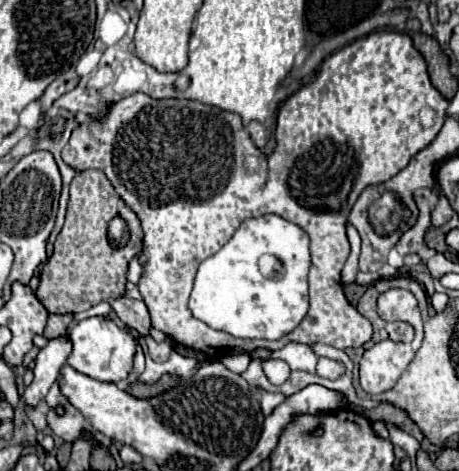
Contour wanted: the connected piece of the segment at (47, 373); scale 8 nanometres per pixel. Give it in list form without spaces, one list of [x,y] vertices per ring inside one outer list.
[[[67,336],[49,340],[49,344],[45,348],[41,348],[41,352],[35,360],[35,368],[33,368],[35,378],[33,378],[31,386],[27,386],[25,392],[21,394],[21,400],[25,406],[35,408],[45,398],[51,384],[55,384],[59,370],[67,362],[69,354],[71,354],[71,344],[69,344]]]

